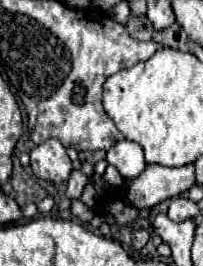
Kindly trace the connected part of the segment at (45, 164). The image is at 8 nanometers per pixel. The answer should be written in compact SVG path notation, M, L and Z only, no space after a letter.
M51 138L31 150L31 170L41 180L61 184L69 178L73 168L63 144Z

